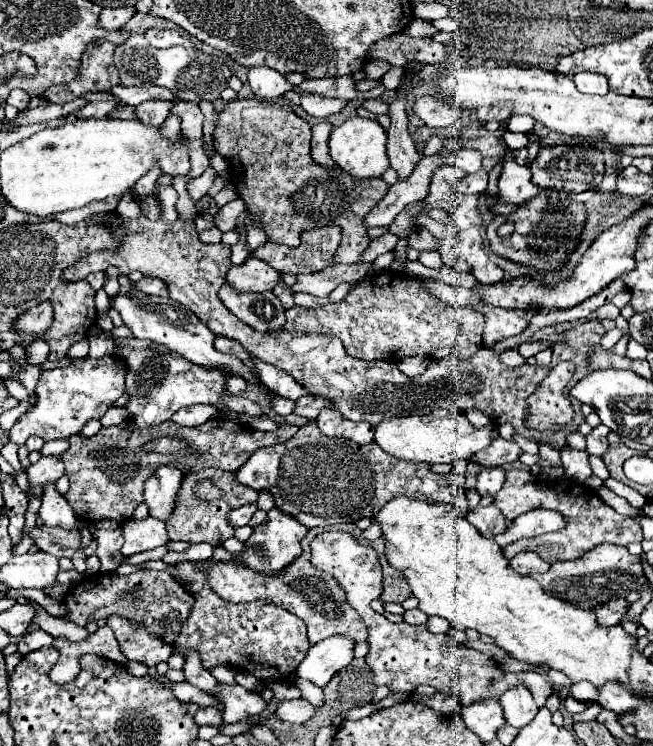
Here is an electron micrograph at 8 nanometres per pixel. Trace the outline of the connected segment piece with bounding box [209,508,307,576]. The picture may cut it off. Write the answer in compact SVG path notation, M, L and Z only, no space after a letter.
M273 508L269 510L267 514L267 520L263 524L259 524L251 538L245 542L245 548L239 556L235 554L229 554L223 546L217 546L213 550L213 556L209 558L211 564L217 564L217 562L237 562L237 564L243 564L243 566L249 566L261 574L269 574L269 576L277 576L283 568L287 568L295 558L299 558L303 554L303 548L301 548L301 540L305 538L307 534L307 528L299 522L295 522L295 518L287 518L287 514L283 514L281 510Z

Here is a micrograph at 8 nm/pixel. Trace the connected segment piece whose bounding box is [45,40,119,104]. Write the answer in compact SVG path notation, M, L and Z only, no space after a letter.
M93 40L83 52L77 80L67 84L65 92L61 90L59 84L51 86L51 90L45 90L45 98L49 102L63 104L79 98L85 92L109 90L115 84L119 84L119 72L113 64L113 50L115 50L115 44L107 40Z

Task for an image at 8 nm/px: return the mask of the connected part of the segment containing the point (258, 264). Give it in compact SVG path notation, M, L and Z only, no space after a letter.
M249 256L243 264L233 266L227 272L225 282L231 282L235 290L263 292L263 290L273 290L281 282L281 274L275 268L271 268L265 260Z

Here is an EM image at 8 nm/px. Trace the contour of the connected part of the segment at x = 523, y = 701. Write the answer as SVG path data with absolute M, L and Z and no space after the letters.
M523 686L507 690L499 698L499 704L503 708L505 720L515 728L527 726L527 722L531 722L531 718L535 718L537 710L539 710L535 700L531 698L531 692L527 688L523 688Z

